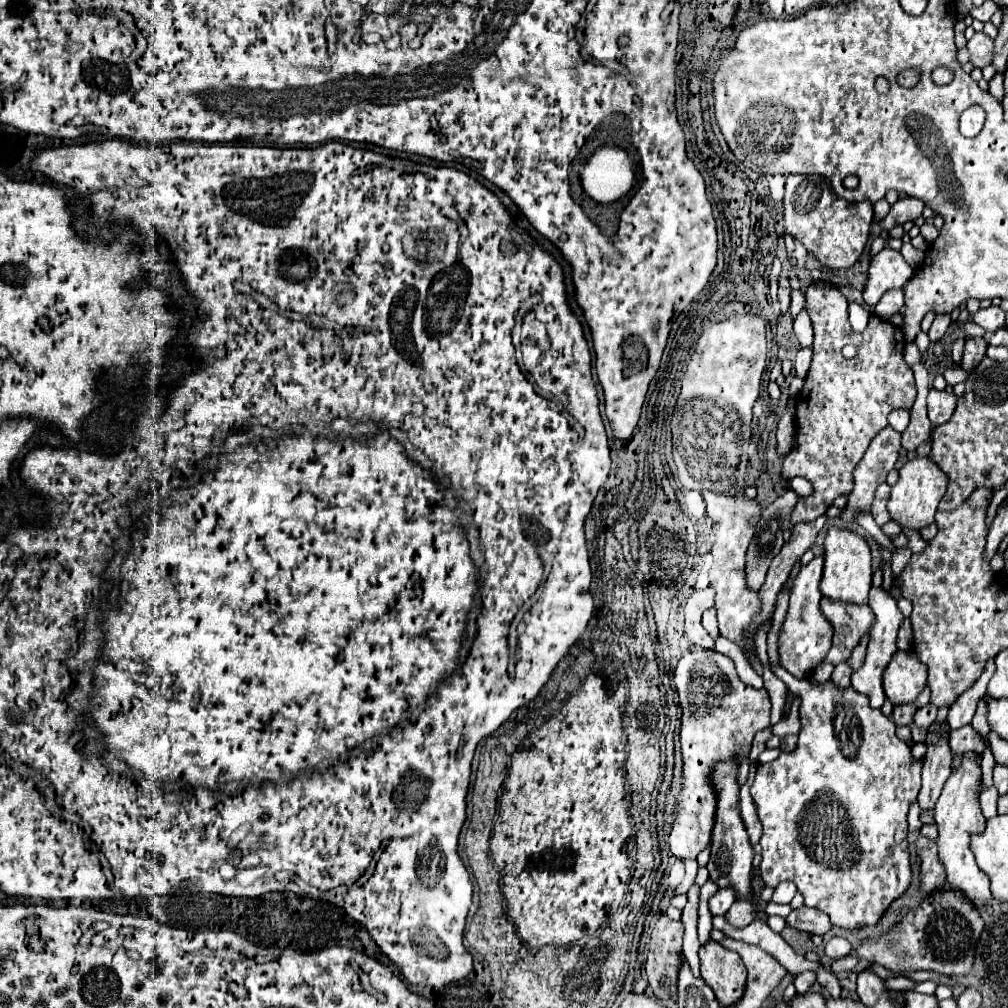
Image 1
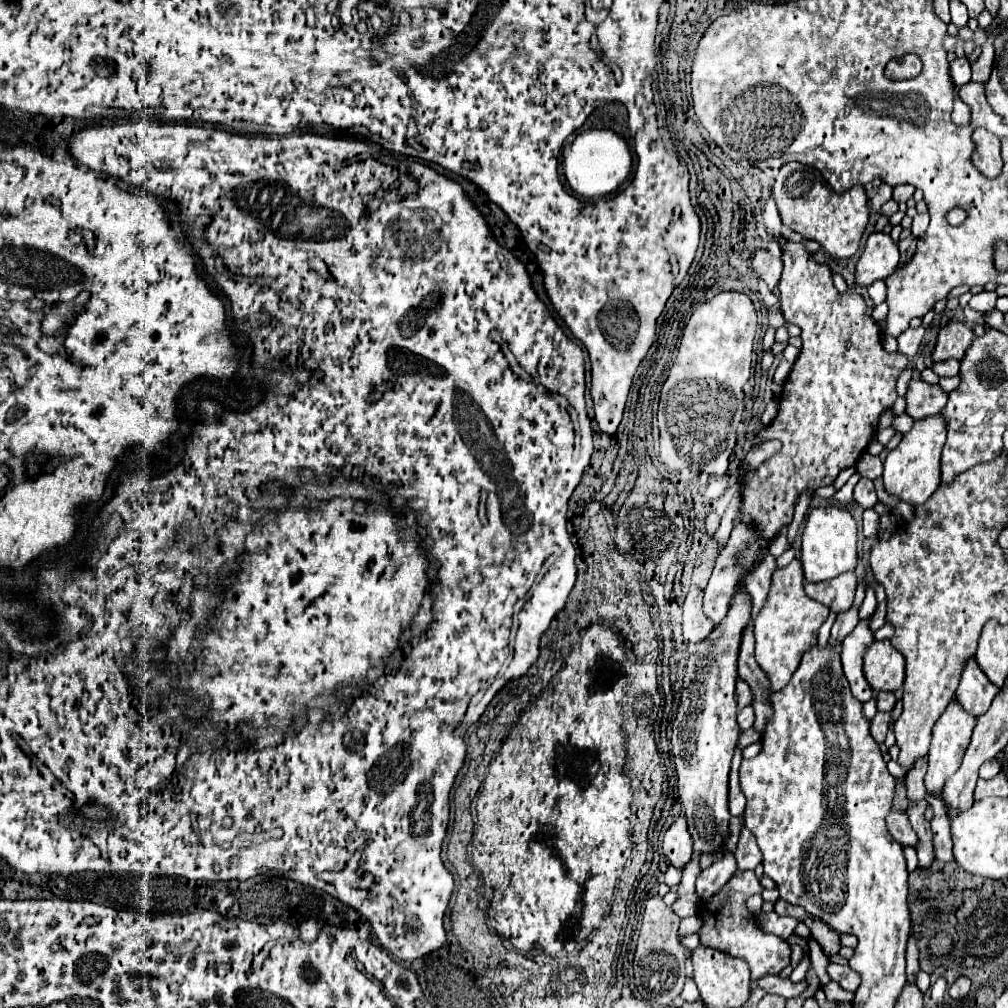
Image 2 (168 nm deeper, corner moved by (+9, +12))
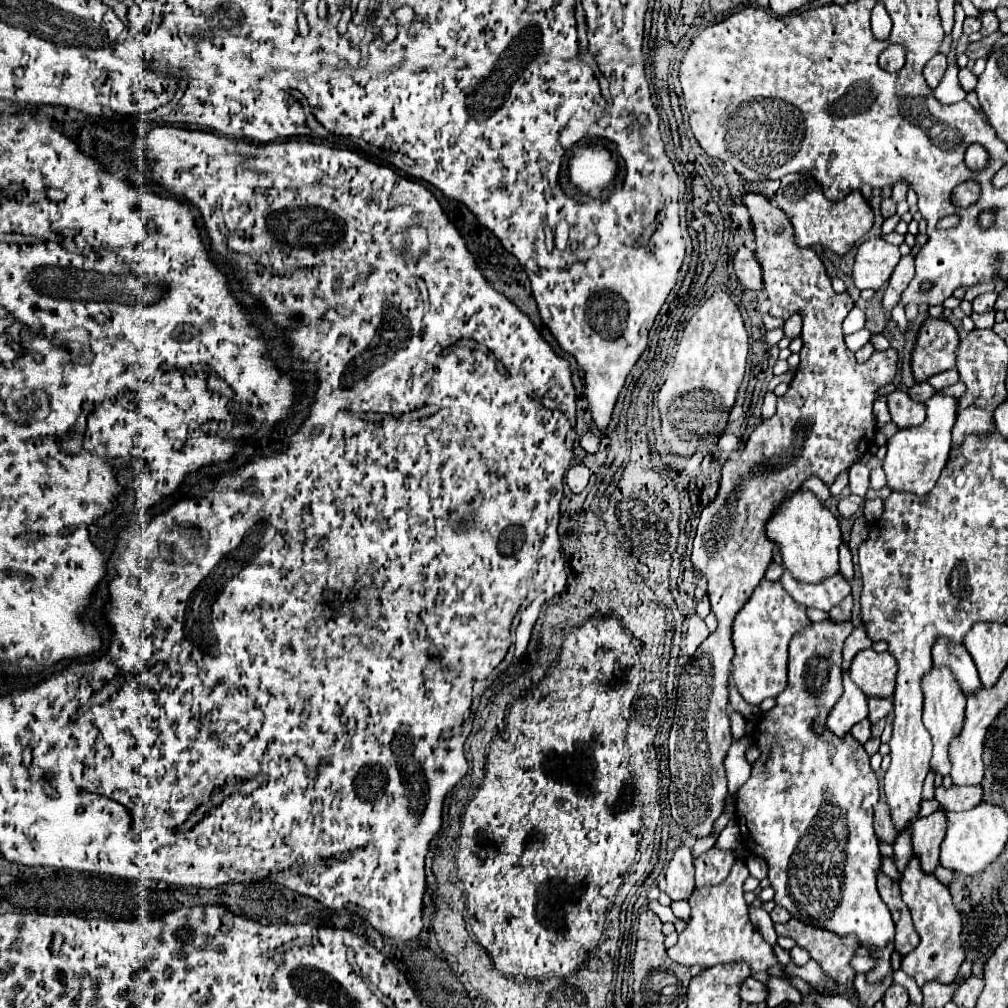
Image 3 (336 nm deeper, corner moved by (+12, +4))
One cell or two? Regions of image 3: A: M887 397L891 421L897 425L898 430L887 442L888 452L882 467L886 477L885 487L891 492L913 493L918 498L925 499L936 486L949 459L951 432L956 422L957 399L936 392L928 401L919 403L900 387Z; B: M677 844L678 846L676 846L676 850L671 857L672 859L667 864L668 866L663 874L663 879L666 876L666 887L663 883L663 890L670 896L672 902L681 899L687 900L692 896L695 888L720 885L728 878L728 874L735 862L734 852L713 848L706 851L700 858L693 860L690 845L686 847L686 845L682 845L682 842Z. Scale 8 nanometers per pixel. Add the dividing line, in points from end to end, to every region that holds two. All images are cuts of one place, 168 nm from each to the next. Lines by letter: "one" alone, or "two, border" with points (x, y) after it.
A: two, border (924, 403), (923, 421), (915, 426), (898, 429)
B: two, border (693, 860), (692, 867), (695, 887)

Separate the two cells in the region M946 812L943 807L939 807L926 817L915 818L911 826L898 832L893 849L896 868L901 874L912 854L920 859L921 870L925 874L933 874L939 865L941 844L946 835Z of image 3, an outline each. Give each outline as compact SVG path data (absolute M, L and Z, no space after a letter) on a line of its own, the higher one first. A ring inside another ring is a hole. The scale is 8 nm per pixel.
M939 807L926 817L915 818L911 824L913 854L920 859L921 870L925 874L933 874L939 865L941 844L947 830L946 812L943 807Z
M909 826L905 830L900 830L897 834L896 842L894 842L894 860L896 868L903 874L904 869L910 856L913 854L913 843L911 836L912 828Z

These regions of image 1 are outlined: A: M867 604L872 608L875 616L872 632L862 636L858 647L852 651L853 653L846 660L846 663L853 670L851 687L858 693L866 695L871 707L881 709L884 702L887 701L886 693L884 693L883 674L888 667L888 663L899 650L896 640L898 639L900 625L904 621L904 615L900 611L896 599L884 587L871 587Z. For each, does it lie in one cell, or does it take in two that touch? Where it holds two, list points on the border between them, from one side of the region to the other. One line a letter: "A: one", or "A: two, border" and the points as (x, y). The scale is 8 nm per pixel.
A: two, border (870, 634), (866, 644), (865, 659), (862, 665), (853, 672)

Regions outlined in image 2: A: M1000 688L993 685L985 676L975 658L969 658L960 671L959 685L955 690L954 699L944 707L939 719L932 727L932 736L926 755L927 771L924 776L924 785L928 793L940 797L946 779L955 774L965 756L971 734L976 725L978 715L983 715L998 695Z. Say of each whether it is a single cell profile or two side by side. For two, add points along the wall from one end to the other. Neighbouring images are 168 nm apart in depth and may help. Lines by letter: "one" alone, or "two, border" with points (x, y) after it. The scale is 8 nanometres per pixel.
A: two, border (954, 697), (964, 708), (975, 718)

